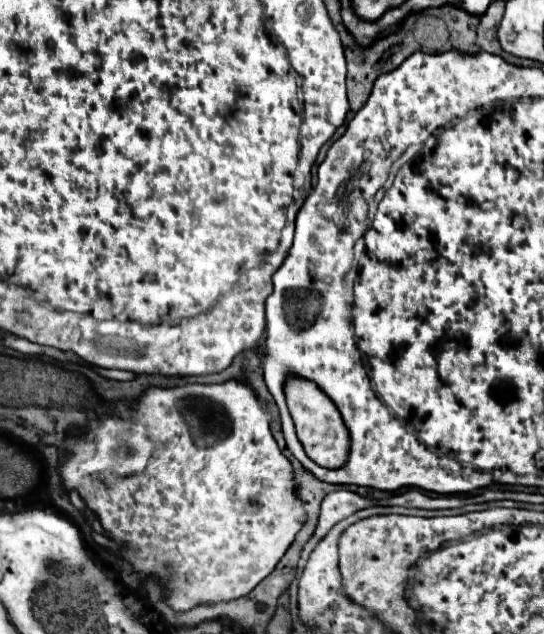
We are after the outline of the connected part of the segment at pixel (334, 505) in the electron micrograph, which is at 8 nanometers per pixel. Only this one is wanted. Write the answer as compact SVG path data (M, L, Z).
M339 490L339 492L331 492L325 496L323 504L321 504L321 516L319 516L319 524L315 534L311 536L311 540L303 546L301 552L301 562L307 560L307 556L311 554L311 550L317 546L317 542L331 530L331 526L335 526L339 520L347 518L349 514L371 506L369 498L361 498L355 492L349 490Z

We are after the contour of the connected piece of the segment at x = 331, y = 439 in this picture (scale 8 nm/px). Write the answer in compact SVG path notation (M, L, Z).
M295 380L287 384L285 388L287 396L287 406L291 412L291 418L297 428L297 436L307 452L307 456L325 466L325 468L339 468L349 456L349 432L343 424L341 414L337 412L335 404L309 380Z

